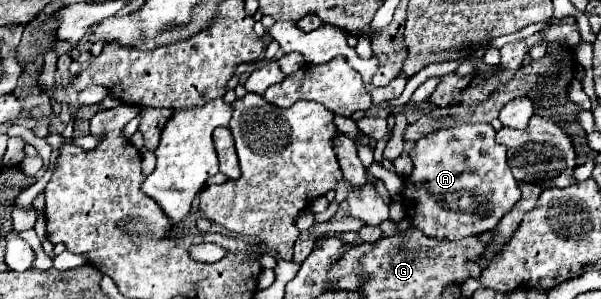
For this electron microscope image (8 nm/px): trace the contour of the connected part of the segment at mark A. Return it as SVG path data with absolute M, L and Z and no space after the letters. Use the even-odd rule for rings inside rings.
M462 124L416 142L410 150L414 170L404 178L402 194L406 216L414 228L438 240L460 240L496 228L502 214L520 198L520 188L506 164L506 148L496 144L494 136L490 124ZM466 162L476 162L476 172ZM480 164L488 164L488 168L480 168Z

